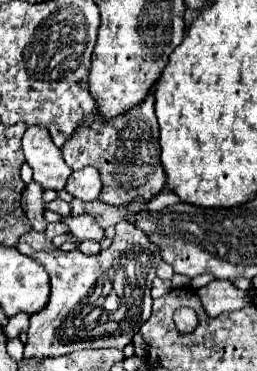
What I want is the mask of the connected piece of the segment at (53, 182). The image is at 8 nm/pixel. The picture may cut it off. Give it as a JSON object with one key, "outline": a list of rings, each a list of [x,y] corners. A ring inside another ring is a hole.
{"outline":[[[28,126],[22,136],[26,164],[34,170],[34,182],[44,190],[62,190],[72,170],[66,166],[60,148],[52,142],[44,126]]]}

